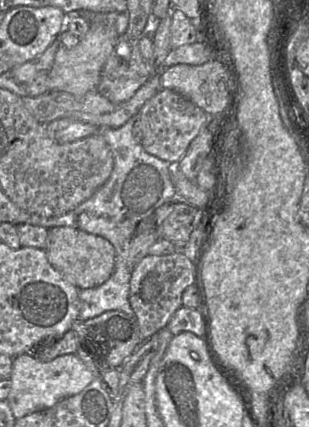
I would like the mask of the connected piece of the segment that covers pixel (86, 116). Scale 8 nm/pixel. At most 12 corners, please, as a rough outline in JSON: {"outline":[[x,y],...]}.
{"outline":[[150,77],[131,99],[113,103],[96,90],[82,97],[49,91],[23,96],[42,124],[71,118],[119,128],[163,88]]}

